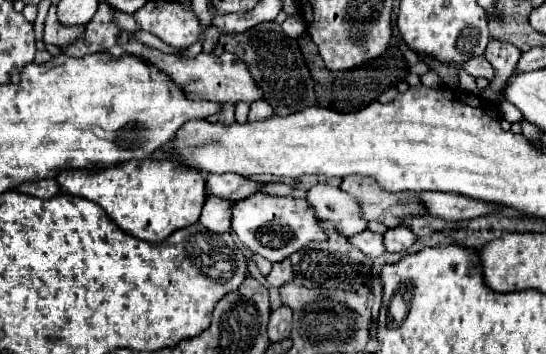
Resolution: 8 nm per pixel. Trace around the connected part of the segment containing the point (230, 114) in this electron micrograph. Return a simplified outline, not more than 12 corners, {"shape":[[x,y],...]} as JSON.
{"shape":[[224,104],[218,114],[208,120],[222,124],[234,122],[234,106]]}

